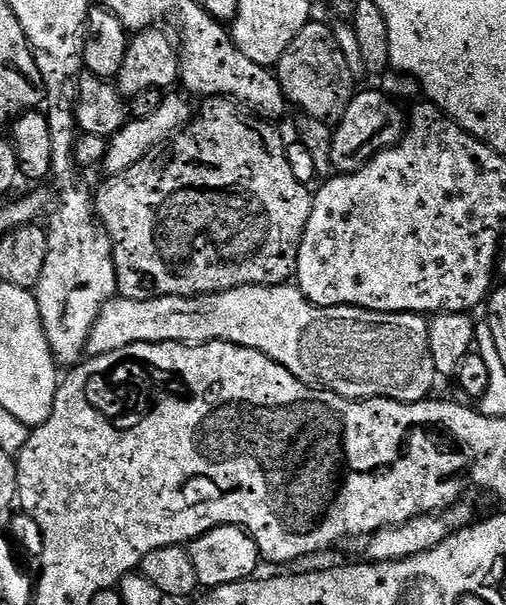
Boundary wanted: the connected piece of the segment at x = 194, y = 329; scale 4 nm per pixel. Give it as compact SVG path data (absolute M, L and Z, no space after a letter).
M297 284L285 285L249 285L248 287L236 287L232 291L220 291L219 293L206 293L202 297L155 297L147 296L145 301L128 299L121 295L115 296L113 301L103 305L98 313L96 323L90 329L90 337L86 341L85 352L90 357L99 357L112 351L120 351L120 347L128 347L136 343L152 343L159 345L165 341L175 341L181 345L207 345L209 341L227 341L236 343L240 347L248 347L268 355L276 363L283 365L296 379L300 379L306 385L312 385L315 389L329 389L331 393L351 399L365 399L367 397L387 397L393 401L425 401L431 396L430 388L436 382L434 364L432 363L432 351L428 347L428 321L420 313L372 313L369 309L352 307L351 305L337 305L336 307L320 307L314 305L305 297Z

